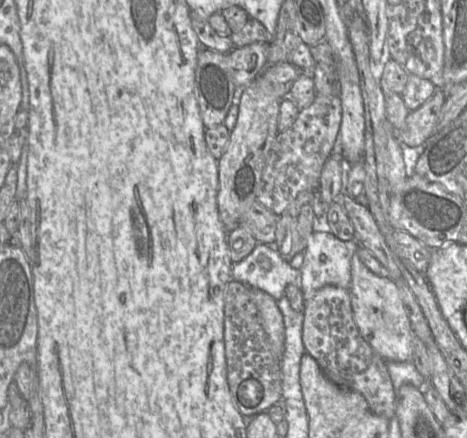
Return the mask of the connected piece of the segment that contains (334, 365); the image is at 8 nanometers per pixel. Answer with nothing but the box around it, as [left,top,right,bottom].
[302,285,396,420]

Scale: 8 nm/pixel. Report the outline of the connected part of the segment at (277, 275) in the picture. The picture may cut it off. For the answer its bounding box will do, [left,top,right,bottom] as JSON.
[231,243,300,301]

